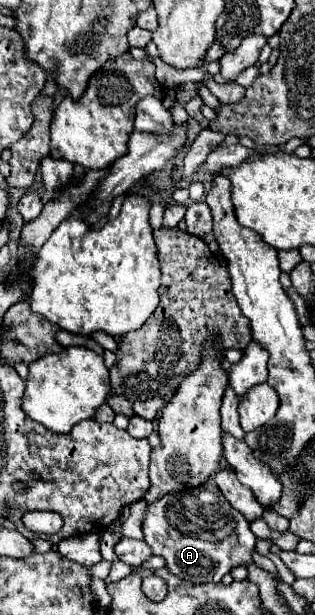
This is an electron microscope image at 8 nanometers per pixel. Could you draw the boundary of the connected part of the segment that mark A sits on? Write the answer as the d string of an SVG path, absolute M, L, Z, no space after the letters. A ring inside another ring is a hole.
M214 480L196 488L166 494L148 504L142 532L144 542L152 552L166 558L170 572L194 584L222 582L232 568L252 564L252 552L256 550L256 536L252 534L248 520L224 500L224 494Z

